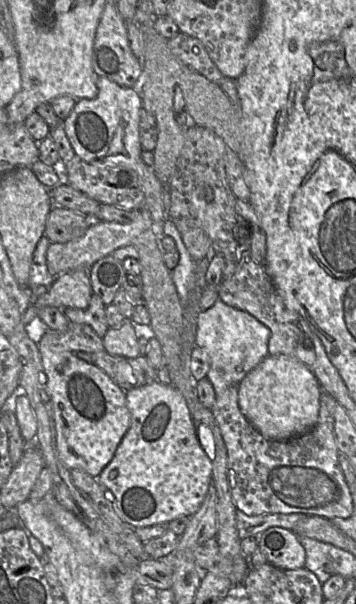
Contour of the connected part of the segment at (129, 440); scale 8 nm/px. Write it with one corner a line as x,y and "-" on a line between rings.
158,380
126,392
126,404
131,413
131,425
120,442
111,462
98,476
99,483
108,491
119,517
134,528
153,526
159,523
169,523
181,516
190,517
195,514
203,503
212,482
213,462
208,458
205,450
198,441
192,415
184,396
172,385
164,385

